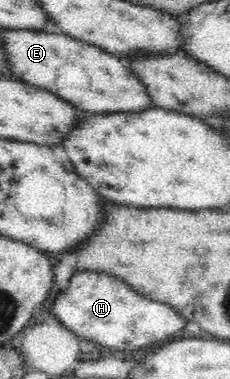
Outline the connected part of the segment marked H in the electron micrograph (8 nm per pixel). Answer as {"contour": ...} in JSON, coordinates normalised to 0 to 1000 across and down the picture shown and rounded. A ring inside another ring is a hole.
{"contour":[[[435,715],[326,720],[309,731],[304,752],[283,763],[291,763],[283,770],[257,768],[235,784],[239,794],[222,799],[222,826],[248,834],[257,850],[317,873],[348,894],[413,900],[426,916],[487,918],[504,926],[526,921],[526,926],[578,931],[578,926],[604,926],[630,916],[657,921],[657,910],[743,900],[752,889],[778,894],[778,879],[804,879],[796,868],[817,850],[752,807],[626,784],[591,773],[543,741],[465,720],[435,720]]]}

